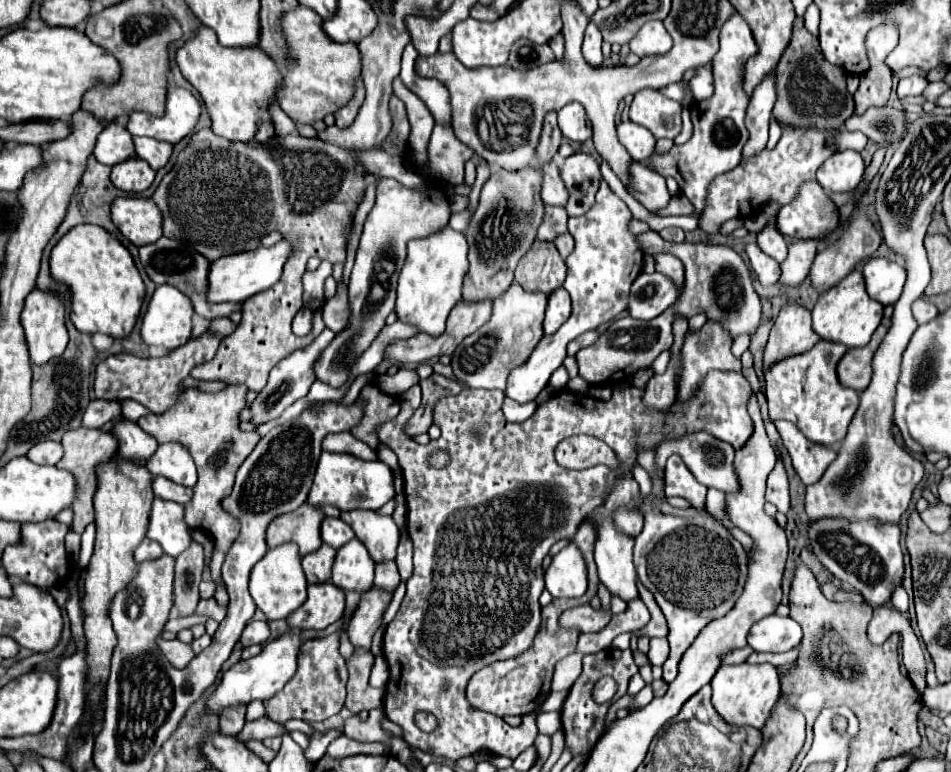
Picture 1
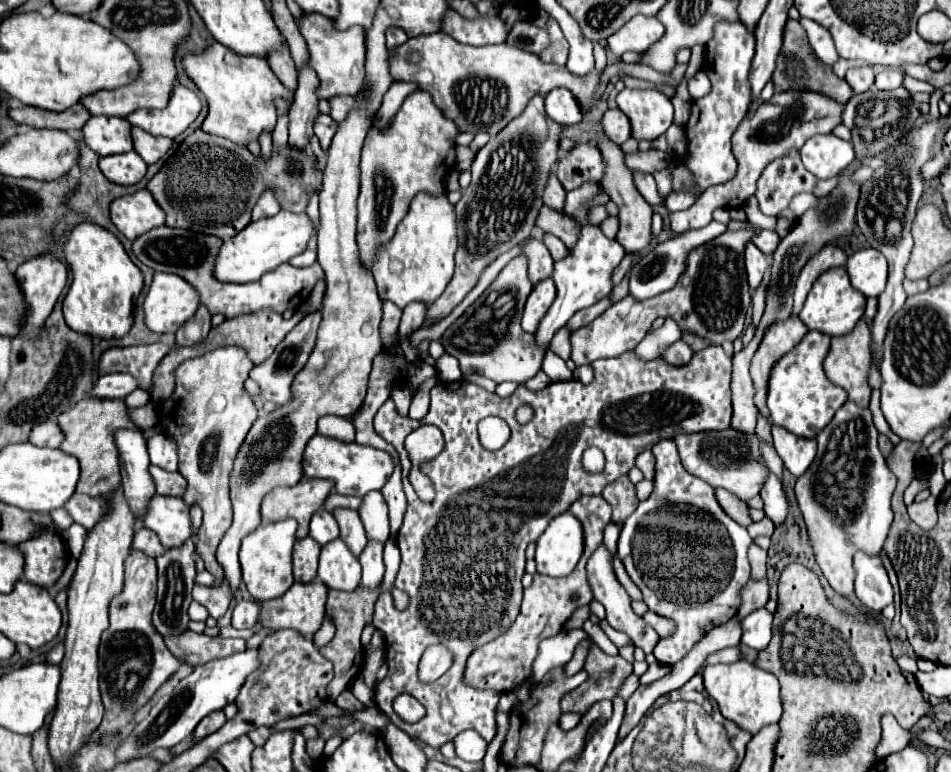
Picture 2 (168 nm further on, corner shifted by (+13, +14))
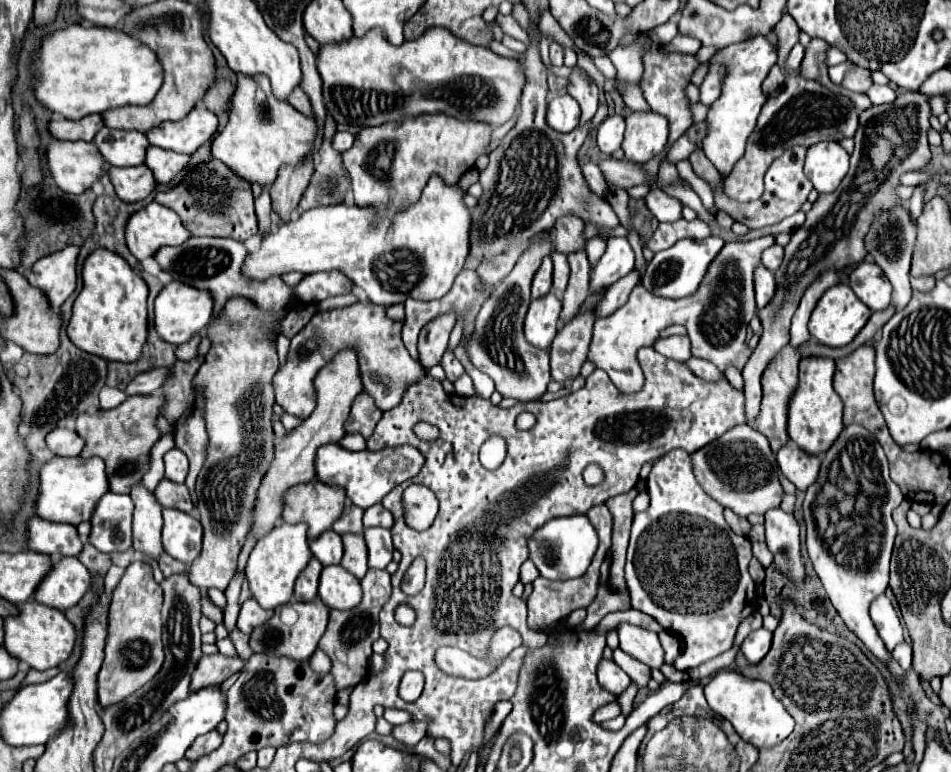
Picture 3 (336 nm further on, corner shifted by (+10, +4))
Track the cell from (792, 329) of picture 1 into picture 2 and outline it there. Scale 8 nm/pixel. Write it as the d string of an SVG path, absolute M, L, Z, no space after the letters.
M796 317L774 323L766 331L766 335L762 339L762 345L758 347L758 353L752 359L750 373L752 373L752 381L754 381L754 387L756 387L754 401L760 409L760 413L768 419L770 425L772 425L772 419L770 419L770 413L766 409L766 393L768 393L770 371L780 357L784 357L788 351L792 351L802 341L802 337L806 333L808 333L806 325Z

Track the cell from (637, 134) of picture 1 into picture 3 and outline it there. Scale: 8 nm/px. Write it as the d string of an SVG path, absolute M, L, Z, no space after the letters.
M609 115L597 131L597 145L605 155L613 155L617 149L621 149L625 135L625 121L621 115Z

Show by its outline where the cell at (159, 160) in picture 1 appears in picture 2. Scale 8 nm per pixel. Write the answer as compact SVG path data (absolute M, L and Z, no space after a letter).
M134 127L132 129L132 137L134 137L134 151L140 153L140 157L152 165L158 159L164 157L164 153L174 145L174 139L168 137L154 137L150 133L146 133L144 129Z

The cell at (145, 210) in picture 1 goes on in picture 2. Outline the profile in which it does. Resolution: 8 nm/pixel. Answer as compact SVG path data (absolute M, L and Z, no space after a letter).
M140 189L134 195L114 201L114 205L110 205L110 217L118 231L130 241L166 223L164 209L154 201L148 189Z

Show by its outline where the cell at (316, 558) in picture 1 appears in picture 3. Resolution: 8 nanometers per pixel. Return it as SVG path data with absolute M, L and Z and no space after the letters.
M317 557L311 559L311 563L301 571L301 575L295 581L295 601L313 601L317 597L317 585L321 575L321 561Z

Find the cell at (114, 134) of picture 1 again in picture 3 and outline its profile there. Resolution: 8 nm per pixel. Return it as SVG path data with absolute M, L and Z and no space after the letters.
M103 127L95 139L95 147L101 151L105 163L117 167L141 165L145 161L145 149L149 145L145 133L139 131L117 131Z

